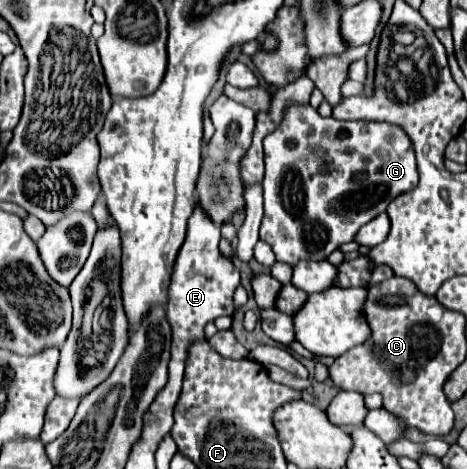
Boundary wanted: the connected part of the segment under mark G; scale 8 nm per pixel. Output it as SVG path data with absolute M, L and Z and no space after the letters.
M291 103L279 127L263 141L265 145L265 213L259 229L261 241L271 245L277 261L297 265L299 261L323 261L339 249L341 243L353 241L355 233L387 209L399 195L413 191L419 183L415 151L409 135L393 123L379 121L339 121L321 117L309 103Z

